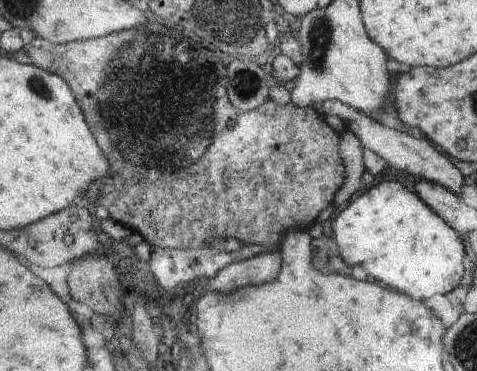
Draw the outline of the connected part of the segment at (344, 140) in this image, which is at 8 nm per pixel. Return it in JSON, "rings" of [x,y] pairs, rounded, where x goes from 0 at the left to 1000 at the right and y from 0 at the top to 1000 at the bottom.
{"rings":[[[727,348],[711,367],[713,391],[709,391],[709,407],[713,407],[713,429],[717,429],[725,477],[721,477],[721,493],[713,499],[713,509],[700,520],[700,542],[696,542],[700,558],[734,542],[738,520],[759,504],[755,474],[765,461],[759,439],[759,396],[755,383]]]}

